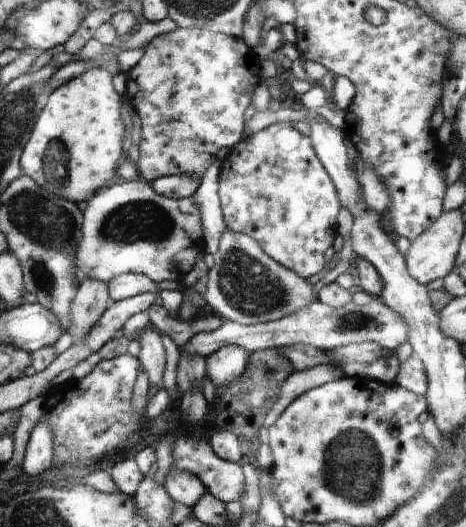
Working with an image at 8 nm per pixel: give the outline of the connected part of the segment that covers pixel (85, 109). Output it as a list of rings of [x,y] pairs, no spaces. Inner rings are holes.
[[[94,67],[52,91],[46,106],[34,123],[19,160],[22,175],[29,176],[44,190],[78,206],[86,204],[90,196],[94,196],[102,186],[106,186],[108,180],[114,178],[118,165],[124,159],[122,140],[125,127],[120,119],[122,96],[114,89],[112,78],[106,69]]]

